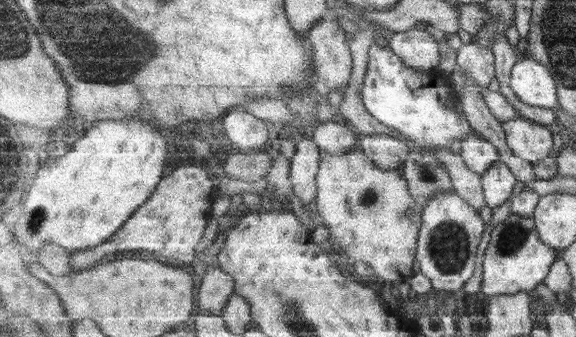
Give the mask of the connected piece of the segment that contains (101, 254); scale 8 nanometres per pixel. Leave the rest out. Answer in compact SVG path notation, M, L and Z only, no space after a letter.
M201 164L176 168L170 176L162 180L162 184L158 184L154 196L125 222L125 226L109 242L72 252L73 272L94 268L99 262L103 262L108 254L132 250L154 254L158 262L184 268L186 272L190 272L190 262L194 262L196 258L196 246L204 240L206 226L212 217L215 199L213 192L212 175L208 170L204 170Z

